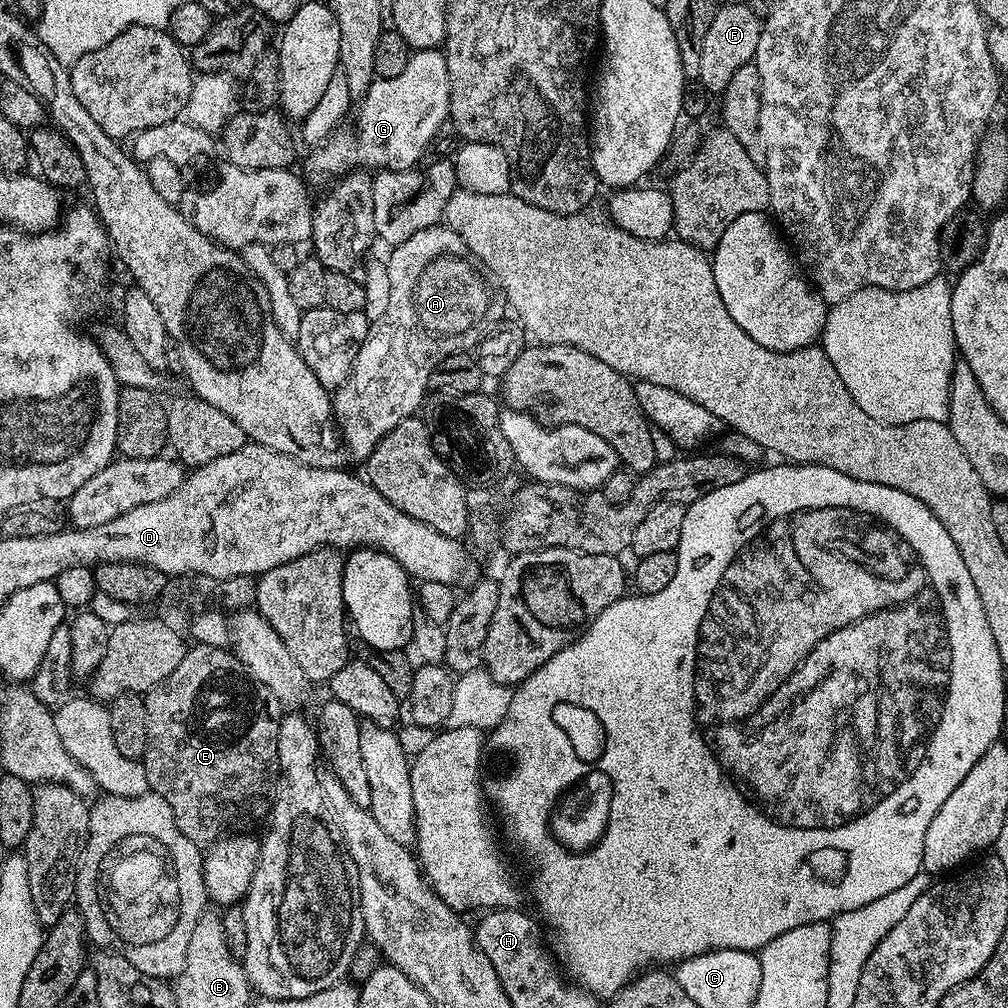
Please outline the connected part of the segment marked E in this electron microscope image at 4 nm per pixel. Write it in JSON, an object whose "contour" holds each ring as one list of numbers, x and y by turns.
{"contour":[[196,644,185,651,170,678,144,696,146,706,146,750,142,757,148,787,162,797,178,822,178,830,190,842,211,846,229,835,240,834,255,820,263,821,278,787,278,730,282,705,266,686,254,680,228,648]]}

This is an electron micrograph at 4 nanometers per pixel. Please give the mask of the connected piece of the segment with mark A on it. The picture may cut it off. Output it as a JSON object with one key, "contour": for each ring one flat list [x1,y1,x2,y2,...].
{"contour":[[437,226,427,228,426,230,418,230,418,234,406,238,406,242,395,245,389,252,392,253,386,256,386,263,388,265,388,273,390,274,390,303,388,303,386,311,383,312,382,318,378,318,369,327,366,342,362,342,362,350,358,350,358,358,354,358,354,366,350,370,350,378,346,378,346,382,342,387,335,389,332,396,332,410,336,427,342,433,342,440,346,445,347,455,351,459,353,456,354,459,360,460,360,462,367,461,368,455,374,450,374,446,378,446,378,442,382,442,382,438,386,438,386,434,390,434,390,430,394,430,394,426,398,426,398,422,417,415,421,411,419,408,420,403,424,400,424,391,429,391,432,374,440,367,445,358,457,354,471,353,476,345,488,333,493,332,497,324,505,319,504,312,506,313,504,292,500,289,496,277,473,254,470,246,466,246,466,242,462,242,462,238,458,238,458,234,452,228]]}

